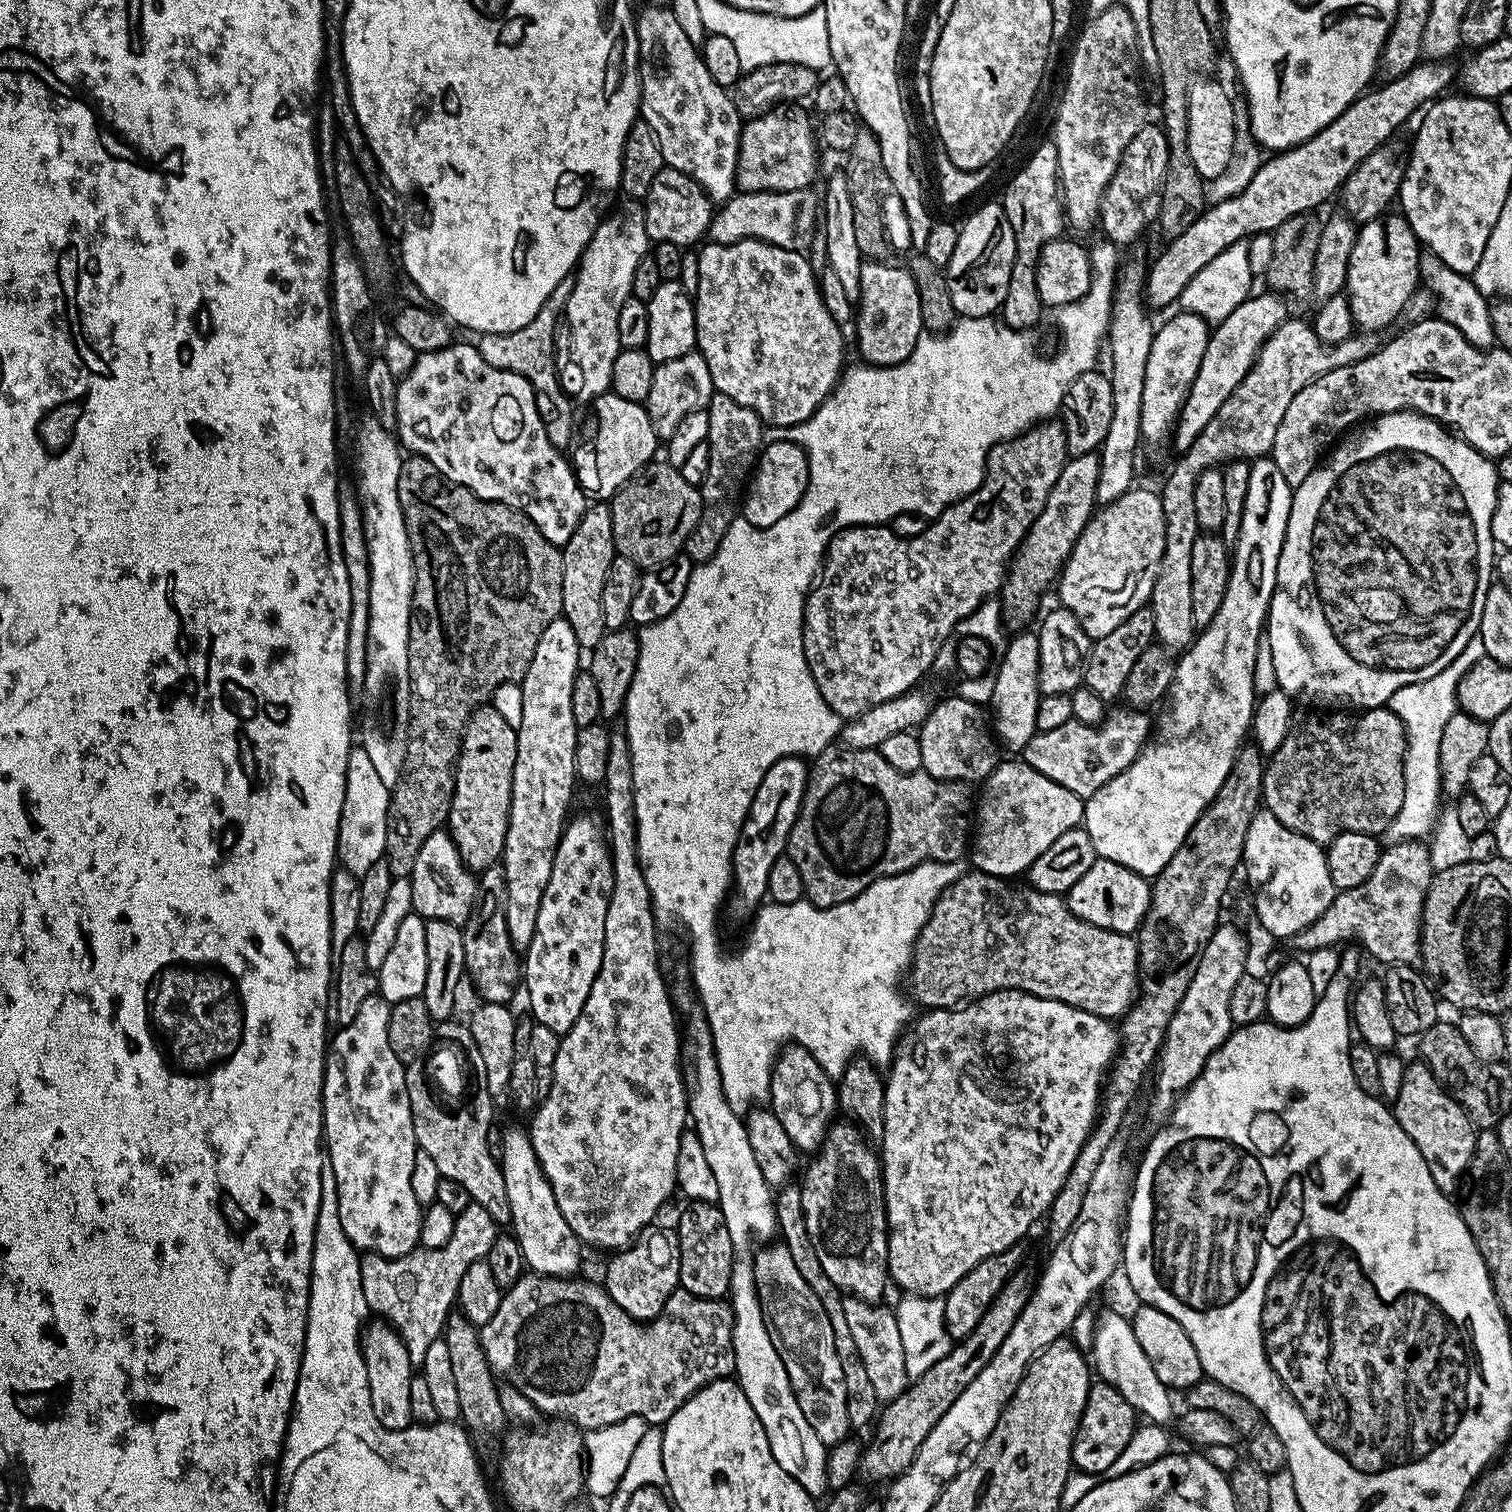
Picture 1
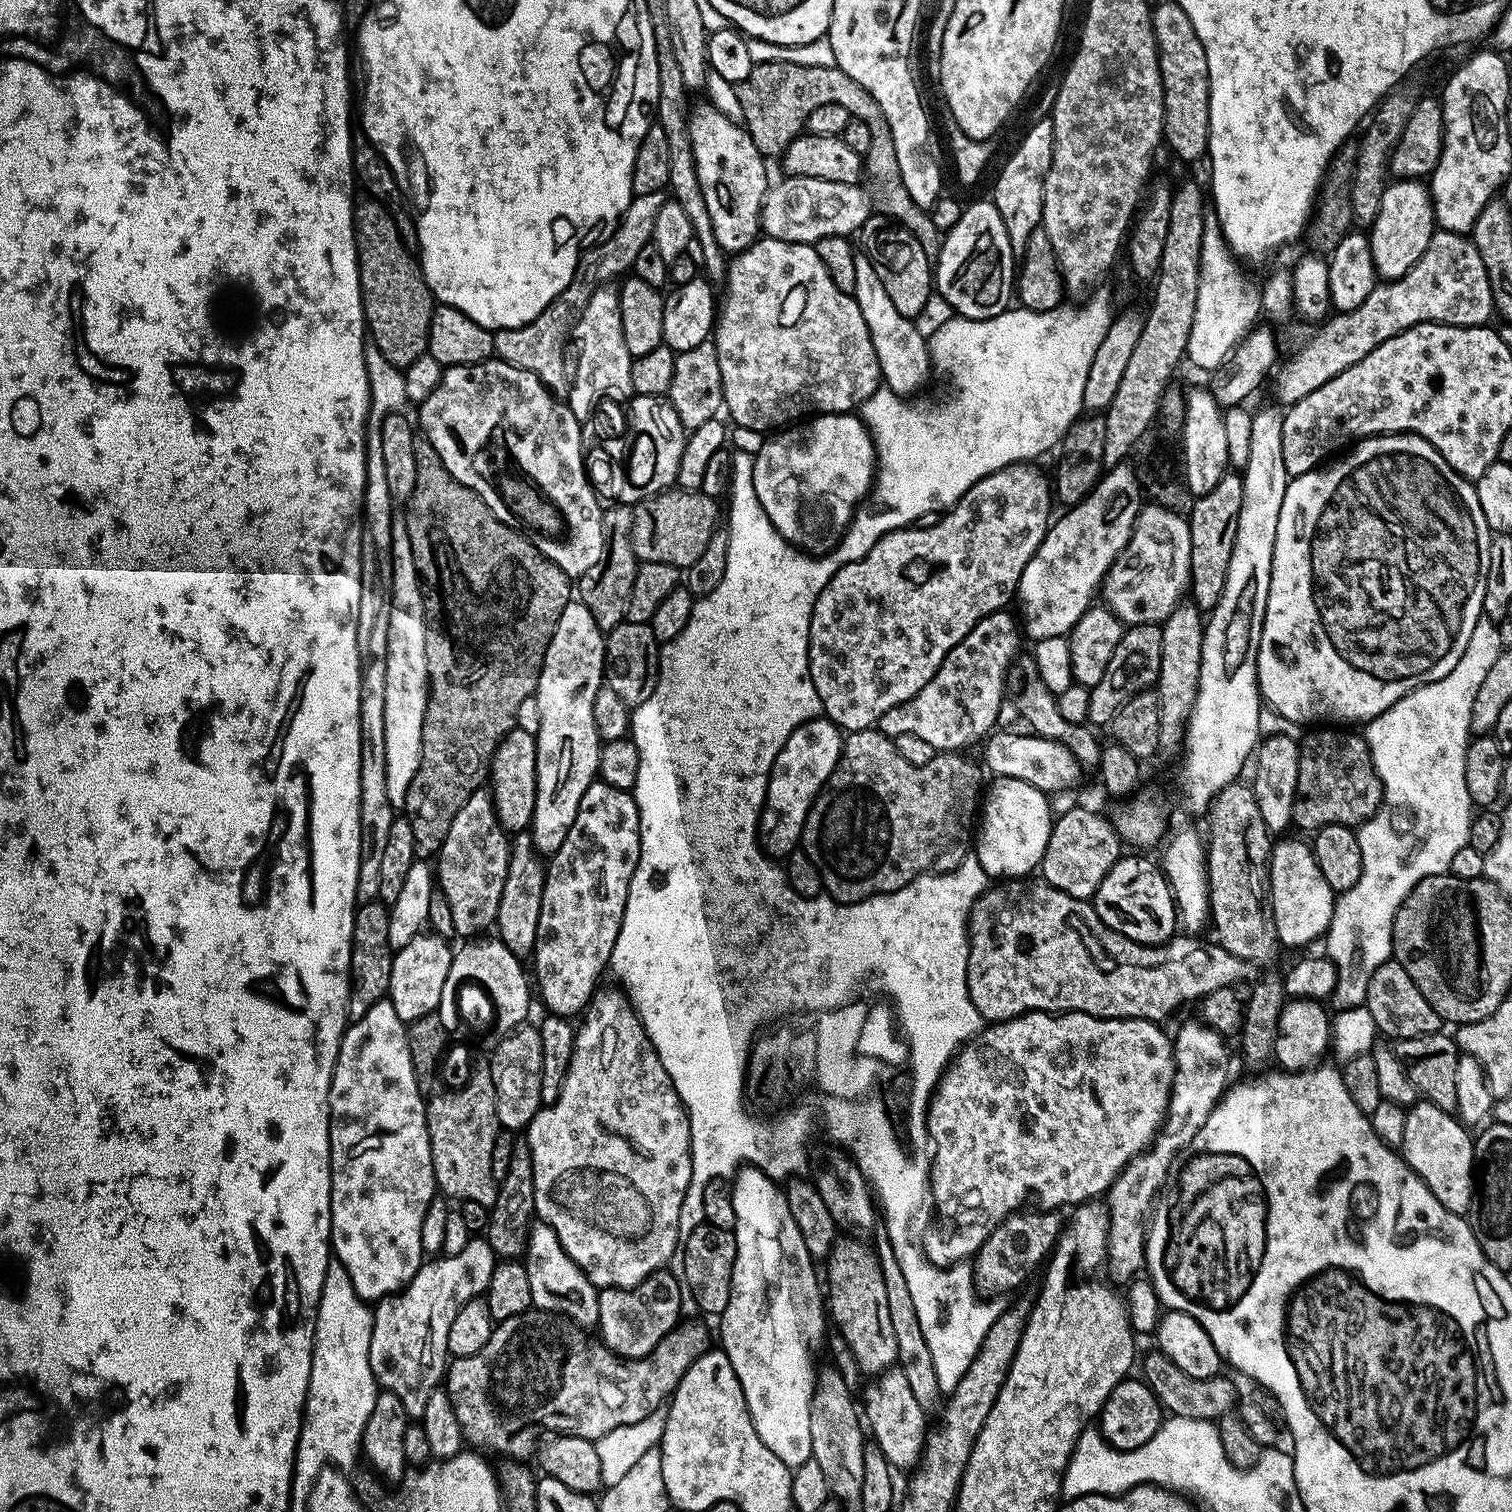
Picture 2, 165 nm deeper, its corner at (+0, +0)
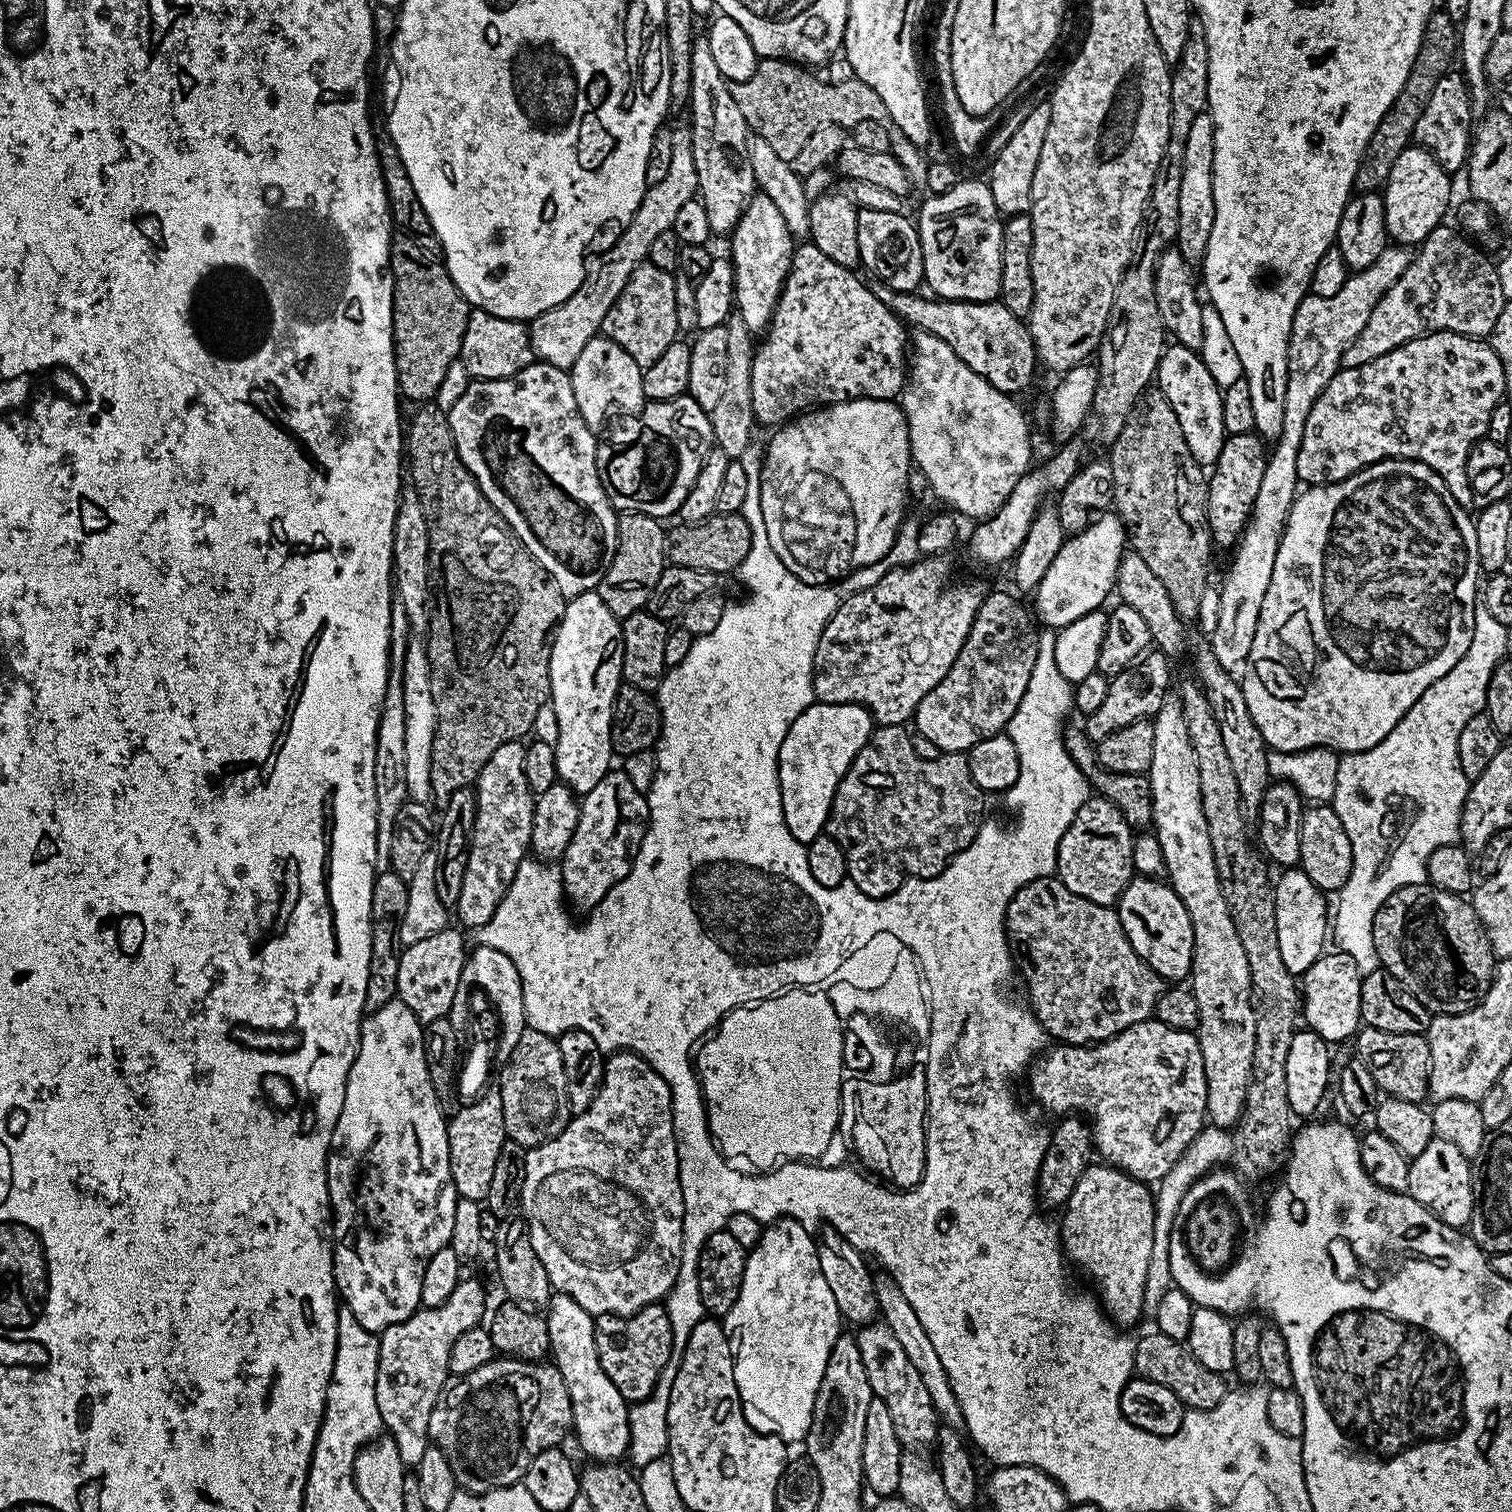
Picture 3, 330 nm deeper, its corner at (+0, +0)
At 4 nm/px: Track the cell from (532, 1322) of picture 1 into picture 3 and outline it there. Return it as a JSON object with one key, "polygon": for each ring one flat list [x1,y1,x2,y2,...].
{"polygon":[[501,1355,467,1376,455,1377,441,1390,430,1414,428,1438,442,1454,446,1454,446,1462,450,1462,450,1470,454,1470,457,1485,463,1491,479,1494,521,1483,530,1462,534,1462,542,1450,563,1445,564,1435,572,1431,570,1394,555,1363]]}

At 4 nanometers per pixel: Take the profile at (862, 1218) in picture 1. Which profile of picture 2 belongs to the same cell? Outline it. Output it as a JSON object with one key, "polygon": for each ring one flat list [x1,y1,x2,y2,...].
{"polygon":[[844,1234,832,1243,830,1254,826,1257,828,1264,828,1284,826,1280,826,1312,836,1323,835,1331,846,1338,846,1346,854,1350,861,1373,875,1378,897,1363,898,1341,894,1338,894,1329,890,1322,890,1309,886,1303,886,1282,882,1278,880,1259,876,1256,873,1245,852,1234]]}

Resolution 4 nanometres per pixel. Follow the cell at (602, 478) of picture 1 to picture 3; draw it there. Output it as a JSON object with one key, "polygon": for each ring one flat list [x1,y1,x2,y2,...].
{"polygon":[[685,394,673,400,645,403,638,419,644,428,644,440,640,440,640,448,632,456,644,468,608,468,610,486,604,487,604,493,620,512,675,517,694,486,694,478,698,478,698,470,702,470,705,454,714,447,710,418,694,398]]}

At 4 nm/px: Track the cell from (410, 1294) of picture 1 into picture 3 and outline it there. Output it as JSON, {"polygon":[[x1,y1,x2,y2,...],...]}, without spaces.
{"polygon":[[461,1278,458,1286,454,1286,454,1294,446,1298,446,1302,437,1308,421,1307,406,1322,398,1322,386,1331,379,1333,380,1349,378,1350,378,1378,376,1379,376,1397,378,1398,378,1414,384,1423,383,1431,394,1438,394,1446,398,1446,398,1454,406,1466,414,1466,422,1462,422,1454,430,1447,428,1431,430,1430,430,1414,434,1410,434,1402,438,1394,446,1386,450,1373,450,1350,460,1334,477,1327,484,1316,484,1288,476,1280]]}

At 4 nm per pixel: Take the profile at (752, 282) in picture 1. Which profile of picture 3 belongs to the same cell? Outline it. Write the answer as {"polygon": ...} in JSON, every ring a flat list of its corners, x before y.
{"polygon":[[811,242,795,249,792,253,792,268,788,271,788,276,784,280,784,288,780,292,780,300,776,304,776,309,772,315,772,321,768,324,762,339,756,344,754,354,754,366,752,367,752,377,750,378,750,402,754,406,757,425,772,424,780,426,785,422,809,411,817,406,827,406,830,404,845,404,847,400,891,400,895,401,903,392,906,383,906,336,904,340,905,325,895,312,890,311,880,299,872,293,871,287,856,277,857,273,851,268,838,266,838,262,830,262,818,246]]}

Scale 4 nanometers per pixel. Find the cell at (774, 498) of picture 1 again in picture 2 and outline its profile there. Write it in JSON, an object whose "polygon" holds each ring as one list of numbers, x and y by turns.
{"polygon":[[821,414,811,417,807,422,785,427,765,440,768,441,754,452,752,462,756,500,762,510,766,510,778,534,782,534,788,543,805,554,827,553,840,543,856,509,864,503,874,487,876,448,867,426,856,414]]}

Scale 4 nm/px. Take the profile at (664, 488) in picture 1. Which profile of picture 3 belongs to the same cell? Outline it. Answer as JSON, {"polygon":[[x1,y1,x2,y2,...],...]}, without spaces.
{"polygon":[[735,512,713,514,697,524,681,523,667,533,666,556,672,564,703,572,735,573,750,550,750,526,746,518]]}

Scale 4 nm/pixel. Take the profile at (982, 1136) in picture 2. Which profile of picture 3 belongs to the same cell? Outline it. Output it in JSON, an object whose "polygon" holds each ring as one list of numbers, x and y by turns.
{"polygon":[[1149,1018,1111,1036,1109,1040,1103,1040,1101,1044,1060,1042,1052,1047,1031,1065,1033,1094,1059,1114,1073,1110,1089,1112,1084,1114,1090,1117,1094,1148,1101,1161,1113,1168,1121,1168,1136,1180,1163,1181,1184,1157,1192,1139,1199,1136,1206,1126,1206,1070,1202,1066,1199,1039,1191,1032,1174,1030,1155,1018]]}

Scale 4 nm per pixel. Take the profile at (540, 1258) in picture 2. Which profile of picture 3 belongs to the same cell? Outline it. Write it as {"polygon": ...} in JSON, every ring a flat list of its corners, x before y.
{"polygon":[[553,1295,546,1305,546,1319,550,1334,550,1356,566,1382,572,1403,572,1427,580,1448,592,1462,620,1462,627,1457,630,1442,628,1421,629,1401,618,1394,618,1386,606,1378,602,1362,598,1362,596,1322,582,1310,574,1298]]}

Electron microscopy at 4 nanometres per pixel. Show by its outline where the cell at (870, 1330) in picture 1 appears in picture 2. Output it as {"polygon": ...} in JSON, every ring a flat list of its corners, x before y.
{"polygon":[[893,1366,887,1372,880,1373,871,1383,868,1389,863,1389,864,1404,862,1400,862,1416,870,1429,871,1439,880,1447,880,1453,893,1469,915,1469,924,1448,926,1417,906,1382,906,1374,902,1374,899,1366]]}

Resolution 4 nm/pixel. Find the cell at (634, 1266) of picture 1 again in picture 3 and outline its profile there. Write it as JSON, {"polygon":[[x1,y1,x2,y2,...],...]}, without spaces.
{"polygon":[[663,1303,651,1304,642,1310,638,1310,633,1316,615,1316,606,1314,595,1317,596,1345,598,1346,598,1362,602,1362,602,1370,614,1386,618,1386,618,1394,629,1402,644,1400,652,1394,666,1362,670,1358,672,1349,672,1331,670,1330,670,1318,667,1307]]}

